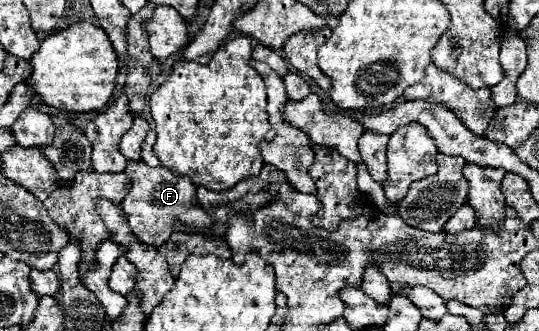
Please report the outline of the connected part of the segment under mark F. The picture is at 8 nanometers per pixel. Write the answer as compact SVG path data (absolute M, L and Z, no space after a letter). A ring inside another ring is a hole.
M128 161L126 175L130 179L130 191L122 199L122 209L128 215L128 223L132 233L146 245L160 247L168 241L168 237L174 233L172 225L174 221L180 221L188 225L186 233L202 233L212 227L212 219L208 219L208 213L196 207L196 187L192 185L186 175L174 175L166 167L148 167L144 161Z

